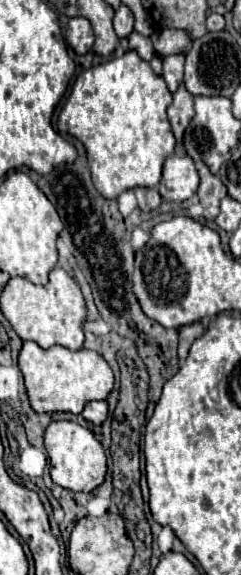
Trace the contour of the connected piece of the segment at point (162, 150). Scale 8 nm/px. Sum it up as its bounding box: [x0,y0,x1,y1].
[58,51,176,199]

